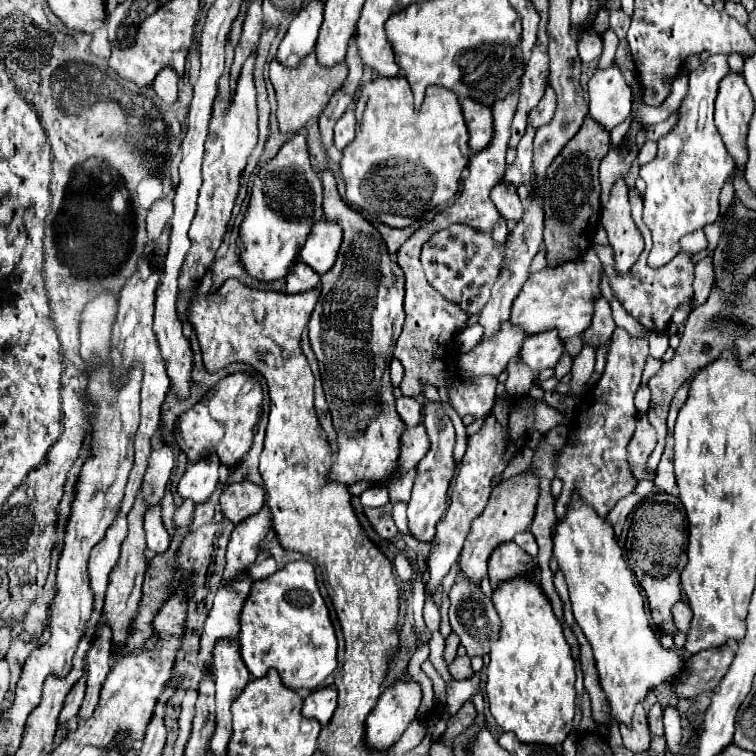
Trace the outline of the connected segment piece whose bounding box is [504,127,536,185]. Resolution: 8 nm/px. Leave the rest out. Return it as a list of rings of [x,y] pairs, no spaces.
[[[526,127],[526,135],[520,139],[518,149],[516,149],[516,159],[512,165],[506,167],[504,173],[504,181],[520,185],[520,183],[528,183],[532,177],[532,139],[534,139],[536,129],[534,127]]]

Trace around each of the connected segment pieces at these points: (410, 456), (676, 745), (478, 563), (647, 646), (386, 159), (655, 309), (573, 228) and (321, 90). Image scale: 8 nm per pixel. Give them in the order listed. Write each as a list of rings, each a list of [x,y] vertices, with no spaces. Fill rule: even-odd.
[[[420,423],[416,427],[408,427],[400,439],[398,463],[416,463],[426,455],[428,449],[430,449],[430,441],[424,425]]]
[[[666,707],[664,709],[664,729],[666,729],[666,741],[668,747],[674,755],[682,751],[682,723],[680,723],[680,713],[676,707]]]
[[[526,469],[510,479],[504,479],[492,489],[490,501],[486,509],[480,513],[480,517],[474,519],[464,549],[460,553],[460,569],[470,581],[480,583],[480,579],[486,575],[486,561],[500,543],[512,541],[516,533],[522,533],[530,527],[534,519],[538,495],[540,495],[540,477],[532,469]]]
[[[578,493],[572,495],[564,519],[558,519],[554,525],[552,555],[564,573],[576,623],[594,649],[596,669],[610,701],[610,713],[618,723],[630,723],[634,705],[642,703],[652,687],[660,683],[668,685],[680,673],[684,665],[682,655],[676,649],[664,649],[654,637],[644,609],[644,597],[640,595],[634,573],[624,561],[612,525],[600,519]]]
[[[378,77],[362,87],[356,117],[358,123],[354,111],[348,109],[334,127],[334,143],[340,151],[344,149],[340,169],[352,209],[402,229],[456,195],[458,179],[468,165],[468,129],[452,91],[438,85],[428,87],[424,103],[416,111],[404,77]]]
[[[634,187],[630,189],[630,207],[634,223],[636,223],[636,227],[640,229],[640,233],[642,233],[642,237],[644,237],[645,241],[644,249],[640,257],[638,257],[638,261],[632,265],[632,269],[630,269],[626,275],[616,277],[614,271],[612,271],[612,265],[614,265],[614,261],[612,261],[612,249],[610,249],[610,247],[598,247],[598,245],[594,245],[594,249],[596,249],[596,253],[598,253],[600,261],[602,261],[602,265],[604,265],[606,273],[608,273],[608,277],[610,277],[610,287],[614,289],[614,295],[622,301],[622,305],[626,307],[626,311],[628,311],[634,319],[638,319],[648,331],[660,333],[660,331],[664,331],[664,329],[670,325],[670,319],[672,319],[674,309],[676,309],[682,301],[688,301],[688,299],[692,297],[692,293],[694,293],[694,291],[692,291],[694,265],[692,265],[692,261],[690,261],[690,255],[684,253],[684,251],[680,251],[680,253],[678,253],[670,263],[666,263],[664,267],[652,269],[652,267],[648,265],[648,261],[646,261],[652,247],[651,233],[648,227],[642,223],[643,200],[642,197],[640,197],[640,193],[638,193]]]
[[[586,115],[584,125],[566,143],[560,155],[548,169],[542,199],[546,211],[546,229],[544,229],[544,245],[546,245],[546,259],[550,265],[560,265],[562,261],[576,261],[582,253],[592,247],[592,233],[598,229],[600,219],[600,179],[598,167],[602,157],[610,149],[610,131],[604,131],[602,125],[596,125],[590,115]]]
[[[310,53],[308,57],[302,59],[302,63],[292,69],[286,71],[276,59],[270,63],[270,81],[276,89],[276,101],[278,101],[278,109],[276,109],[276,117],[278,117],[278,125],[280,125],[280,133],[282,135],[290,135],[290,133],[300,133],[308,127],[310,121],[316,121],[320,117],[320,113],[326,109],[330,97],[334,95],[334,91],[340,89],[340,85],[344,83],[348,75],[348,67],[346,63],[336,65],[336,67],[322,67],[316,61],[316,55]]]

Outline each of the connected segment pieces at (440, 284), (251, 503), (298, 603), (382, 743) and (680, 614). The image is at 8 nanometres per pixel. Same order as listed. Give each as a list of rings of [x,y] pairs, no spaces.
[[[450,225],[440,233],[434,233],[422,247],[420,255],[428,283],[442,293],[444,299],[454,301],[468,315],[478,315],[490,299],[492,287],[498,281],[504,261],[506,243],[498,245],[492,241],[490,233],[476,233],[470,225]]]
[[[250,481],[226,485],[226,489],[220,495],[220,509],[224,517],[238,525],[262,509],[264,495],[264,489]]]
[[[292,561],[286,567],[278,569],[274,575],[254,581],[252,589],[244,601],[242,613],[240,613],[240,653],[248,667],[248,671],[254,677],[264,677],[270,667],[278,669],[282,683],[290,689],[316,689],[336,667],[336,633],[334,625],[326,607],[324,597],[320,595],[318,581],[316,581],[316,567],[306,561]]]
[[[416,681],[386,687],[366,719],[366,747],[376,751],[390,749],[402,737],[406,727],[416,719],[420,701],[422,691]]]
[[[680,601],[672,607],[672,615],[674,615],[674,621],[676,621],[676,627],[682,631],[682,633],[688,633],[688,625],[692,621],[692,611],[688,609],[688,603]]]

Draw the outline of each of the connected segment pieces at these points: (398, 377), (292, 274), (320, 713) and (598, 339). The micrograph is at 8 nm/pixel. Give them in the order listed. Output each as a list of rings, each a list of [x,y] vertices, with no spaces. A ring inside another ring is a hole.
[[[392,359],[392,363],[390,363],[390,379],[392,379],[394,387],[398,387],[402,383],[402,379],[404,379],[404,367],[402,367],[402,363],[398,359]]]
[[[294,261],[292,269],[286,275],[286,293],[304,293],[316,289],[320,283],[320,275],[316,275],[302,261]]]
[[[318,689],[310,697],[304,699],[302,715],[318,719],[320,725],[326,725],[330,721],[330,717],[334,715],[336,699],[338,699],[338,691],[336,689]]]
[[[598,297],[596,307],[594,307],[592,325],[584,333],[584,343],[602,345],[602,343],[606,343],[612,337],[612,331],[614,329],[616,329],[616,325],[614,325],[614,319],[612,319],[610,303],[604,297]]]

